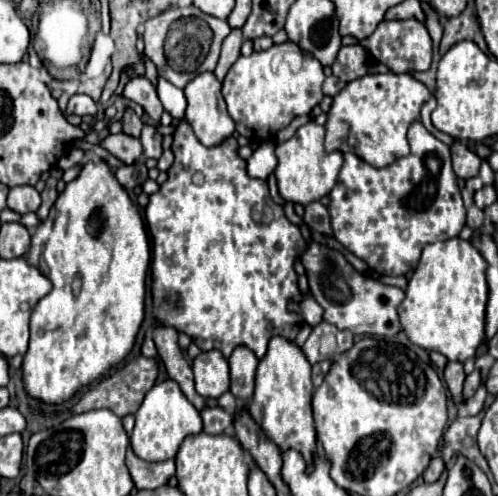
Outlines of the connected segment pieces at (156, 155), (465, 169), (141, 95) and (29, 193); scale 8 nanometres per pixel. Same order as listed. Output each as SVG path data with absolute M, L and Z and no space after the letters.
M144 125L142 135L140 135L142 147L144 147L144 157L148 159L160 159L162 155L162 135L154 125Z
M454 141L450 145L450 151L452 151L452 165L454 165L454 173L460 177L460 179L470 179L474 175L478 175L478 169L480 169L480 163L482 159L470 151L462 141Z
M136 77L136 79L130 79L124 87L124 93L122 93L126 99L130 101L136 101L138 105L144 107L144 111L158 123L162 113L164 113L164 107L158 99L158 93L156 89L152 87L152 83L146 79L146 77Z
M30 185L12 187L8 193L8 207L20 215L36 211L40 207L40 193Z

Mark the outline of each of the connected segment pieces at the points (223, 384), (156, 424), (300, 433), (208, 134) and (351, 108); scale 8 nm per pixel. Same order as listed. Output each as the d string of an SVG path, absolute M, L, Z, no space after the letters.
M214 349L214 351L200 353L192 361L192 369L194 369L196 391L202 397L218 399L222 393L228 391L230 371L228 371L228 361L222 357L220 351Z
M172 379L156 383L144 397L138 413L136 413L136 425L130 435L130 447L132 451L144 459L144 461L166 461L176 457L182 441L190 435L198 435L202 431L202 417L194 409L194 405L184 397L178 383Z
M272 337L268 343L268 351L258 365L256 373L256 391L250 399L248 411L256 421L260 421L260 429L276 441L280 451L296 449L308 463L308 473L314 469L314 451L316 451L316 425L312 415L312 381L310 381L310 363L304 357L302 349L298 349L292 341L284 337Z
M214 73L196 75L184 87L184 95L188 99L186 121L202 145L216 147L232 137L234 121L228 117L226 101L220 93L220 81Z
M376 73L350 81L332 97L326 121L326 151L352 151L372 167L386 167L398 157L410 153L406 131L420 115L420 107L428 101L430 91L424 83L408 73Z

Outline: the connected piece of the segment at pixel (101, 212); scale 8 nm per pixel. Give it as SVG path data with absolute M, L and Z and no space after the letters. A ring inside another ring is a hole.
M100 159L98 163L86 161L78 177L70 181L58 195L52 207L52 217L40 223L32 237L28 263L38 267L46 277L50 275L52 291L38 301L30 317L30 347L22 363L24 389L36 399L56 405L74 397L74 393L82 385L92 383L94 379L102 377L112 365L120 363L130 353L144 319L144 281L150 265L150 241L140 213L136 211L128 193L116 181L112 167L104 159ZM76 273L80 273L82 285L78 295L74 293L74 297L70 299L70 289Z

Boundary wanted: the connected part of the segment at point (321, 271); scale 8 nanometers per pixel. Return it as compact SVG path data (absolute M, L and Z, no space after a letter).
M312 241L302 255L306 267L312 297L324 309L324 321L336 325L338 329L348 329L354 335L378 335L392 337L402 327L398 321L398 305L404 299L404 291L380 283L378 279L358 273L338 251L328 249Z

